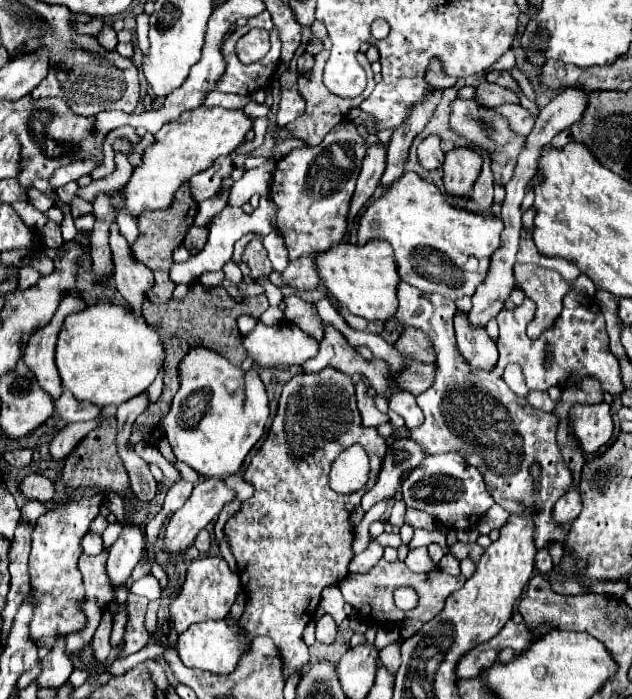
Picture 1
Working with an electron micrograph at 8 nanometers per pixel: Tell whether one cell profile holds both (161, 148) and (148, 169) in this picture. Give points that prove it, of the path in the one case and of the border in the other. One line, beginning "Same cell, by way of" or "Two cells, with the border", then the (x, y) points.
Same cell, by way of (154, 159)

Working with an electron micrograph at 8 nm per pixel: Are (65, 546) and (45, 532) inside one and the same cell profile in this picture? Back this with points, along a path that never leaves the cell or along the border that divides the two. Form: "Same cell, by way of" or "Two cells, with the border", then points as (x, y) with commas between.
Same cell, by way of (54, 544)

